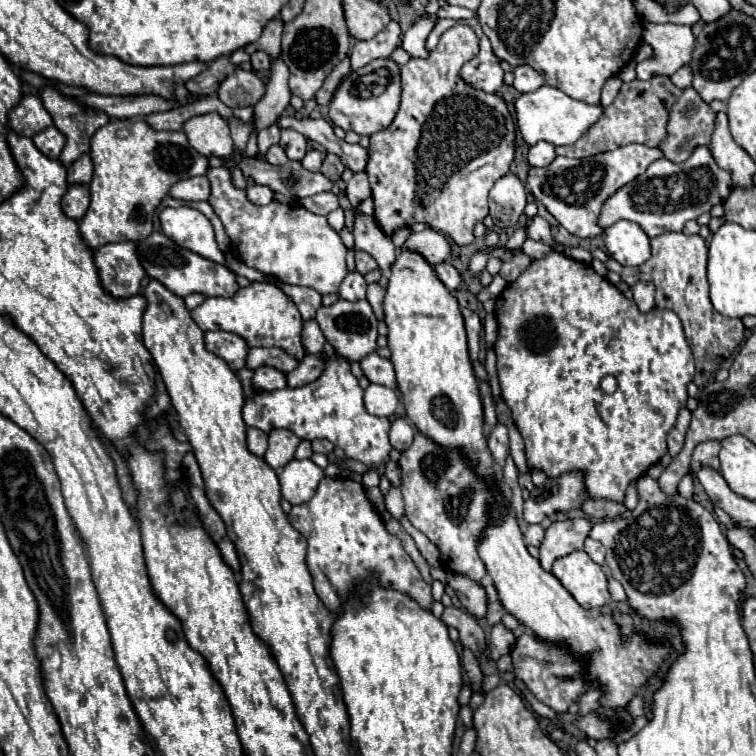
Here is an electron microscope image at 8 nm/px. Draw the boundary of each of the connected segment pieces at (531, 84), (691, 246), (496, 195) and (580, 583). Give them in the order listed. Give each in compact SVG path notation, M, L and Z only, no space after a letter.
M527 64L517 66L517 68L513 70L513 74L515 74L513 88L515 88L517 92L521 92L521 94L533 92L533 90L537 90L537 88L541 88L541 86L545 84L543 76L541 76L537 70L533 70L531 66L527 66Z
M665 232L661 236L655 236L651 240L651 258L635 268L619 266L615 260L607 262L609 270L617 270L619 276L633 286L639 280L653 282L657 288L655 304L657 308L669 308L673 310L685 328L685 338L693 350L695 356L695 378L693 382L697 386L707 384L717 368L729 360L741 340L745 338L745 326L739 318L725 318L717 310L713 310L713 304L709 300L709 284L707 284L707 244L701 236L685 236L683 232Z
M507 174L499 178L489 192L489 208L493 222L501 224L503 228L517 224L527 204L525 198L527 198L525 186L517 176Z
M583 550L555 560L553 576L583 608L603 608L611 600L603 566L595 564Z

